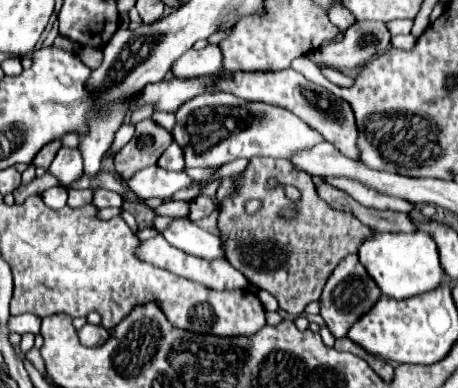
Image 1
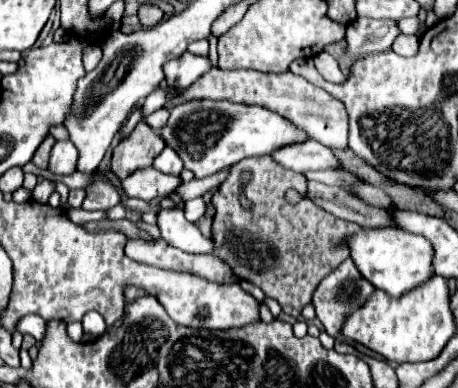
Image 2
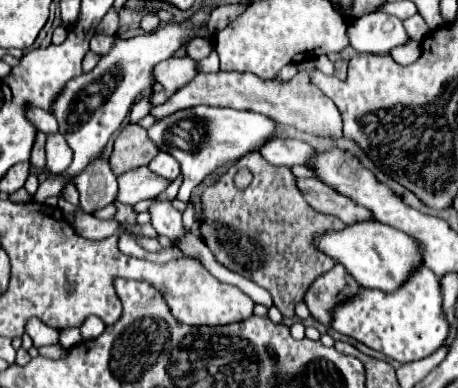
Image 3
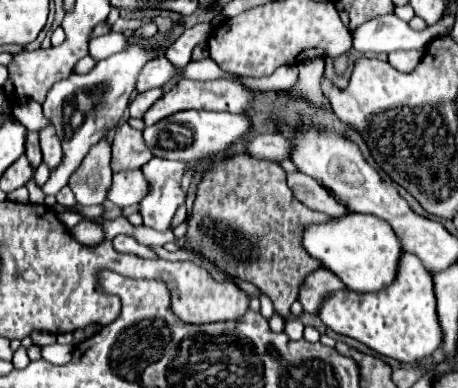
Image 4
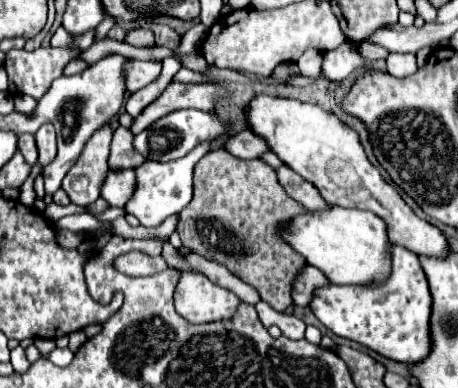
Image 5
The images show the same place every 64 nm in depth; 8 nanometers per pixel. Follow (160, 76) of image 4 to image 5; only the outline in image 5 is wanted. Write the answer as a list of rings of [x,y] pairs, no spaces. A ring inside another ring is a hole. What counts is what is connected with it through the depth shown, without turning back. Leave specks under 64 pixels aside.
[[[132,58],[132,64],[128,64],[128,72],[124,72],[124,82],[128,92],[136,92],[158,78],[162,64],[156,64],[152,60],[138,60]]]

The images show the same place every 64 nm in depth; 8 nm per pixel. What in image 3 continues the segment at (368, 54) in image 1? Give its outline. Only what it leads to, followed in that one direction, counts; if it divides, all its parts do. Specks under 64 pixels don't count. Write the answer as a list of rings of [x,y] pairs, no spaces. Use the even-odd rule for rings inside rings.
[[[382,12],[350,24],[350,44],[360,54],[388,54],[392,48],[406,44],[408,40],[410,36],[406,34],[402,20]]]

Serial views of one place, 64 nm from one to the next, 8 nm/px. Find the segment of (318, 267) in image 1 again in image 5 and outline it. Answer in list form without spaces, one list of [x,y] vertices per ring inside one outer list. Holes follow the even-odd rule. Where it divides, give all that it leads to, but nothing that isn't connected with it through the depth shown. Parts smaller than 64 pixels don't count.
[[[216,148],[210,150],[194,168],[194,198],[192,202],[180,210],[180,220],[176,224],[176,232],[180,234],[180,240],[184,248],[214,260],[218,264],[224,264],[234,276],[244,280],[246,284],[254,286],[264,302],[268,302],[274,310],[284,312],[288,306],[292,306],[290,288],[296,278],[296,274],[306,266],[304,258],[296,254],[276,232],[276,228],[284,226],[294,216],[306,212],[296,200],[292,200],[284,188],[276,180],[276,172],[272,166],[268,166],[262,160],[240,160],[236,156],[230,156],[226,150]]]

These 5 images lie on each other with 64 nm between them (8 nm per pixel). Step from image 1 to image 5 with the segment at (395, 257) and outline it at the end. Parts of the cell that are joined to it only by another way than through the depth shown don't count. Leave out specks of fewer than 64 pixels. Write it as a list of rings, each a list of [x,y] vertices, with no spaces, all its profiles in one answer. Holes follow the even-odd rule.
[[[330,206],[294,216],[280,230],[280,238],[290,244],[308,266],[316,266],[332,284],[370,284],[386,280],[390,274],[390,242],[386,224],[376,214],[356,208]]]

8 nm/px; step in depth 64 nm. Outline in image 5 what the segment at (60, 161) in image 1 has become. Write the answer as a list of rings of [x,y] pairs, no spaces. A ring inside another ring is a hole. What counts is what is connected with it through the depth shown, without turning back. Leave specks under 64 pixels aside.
[[[44,124],[34,138],[38,140],[38,164],[46,166],[52,162],[52,158],[56,158],[56,132],[52,128],[52,124]]]

